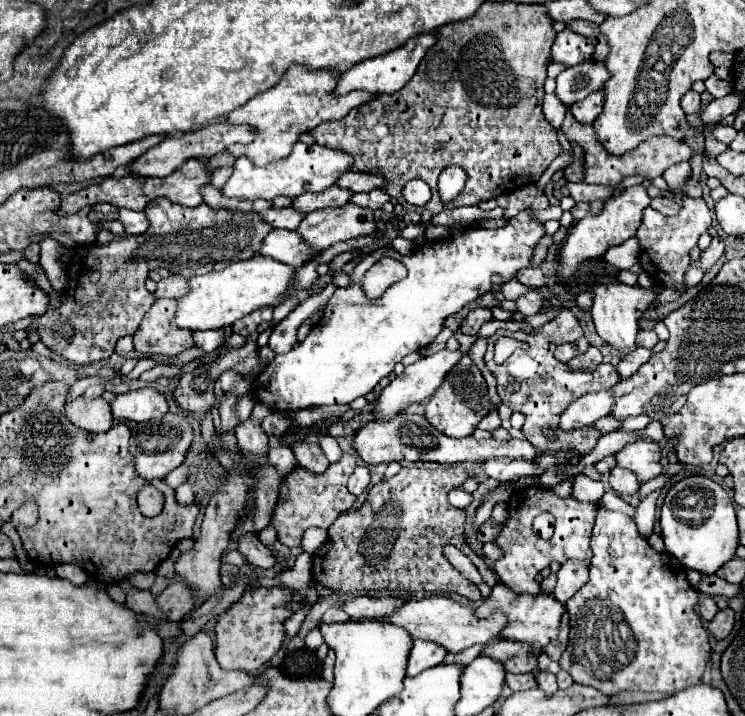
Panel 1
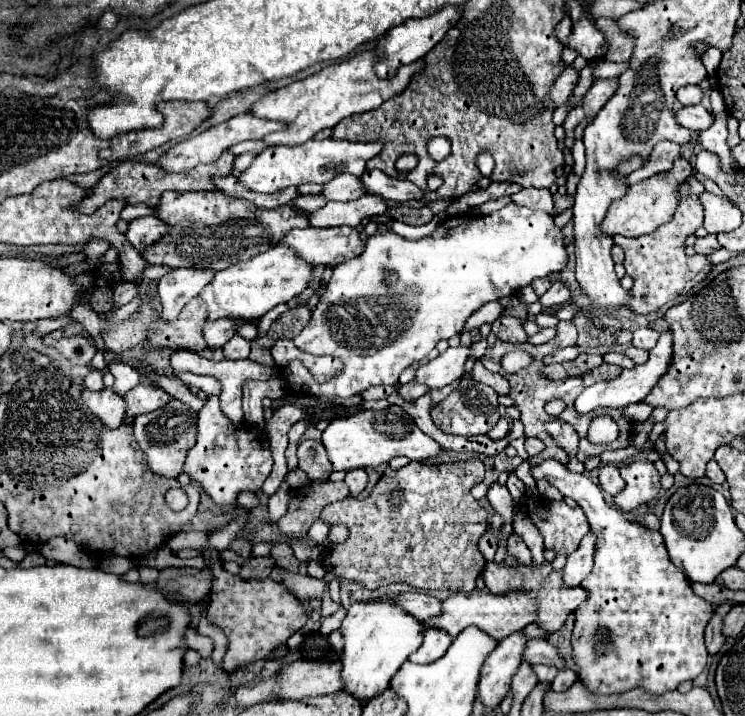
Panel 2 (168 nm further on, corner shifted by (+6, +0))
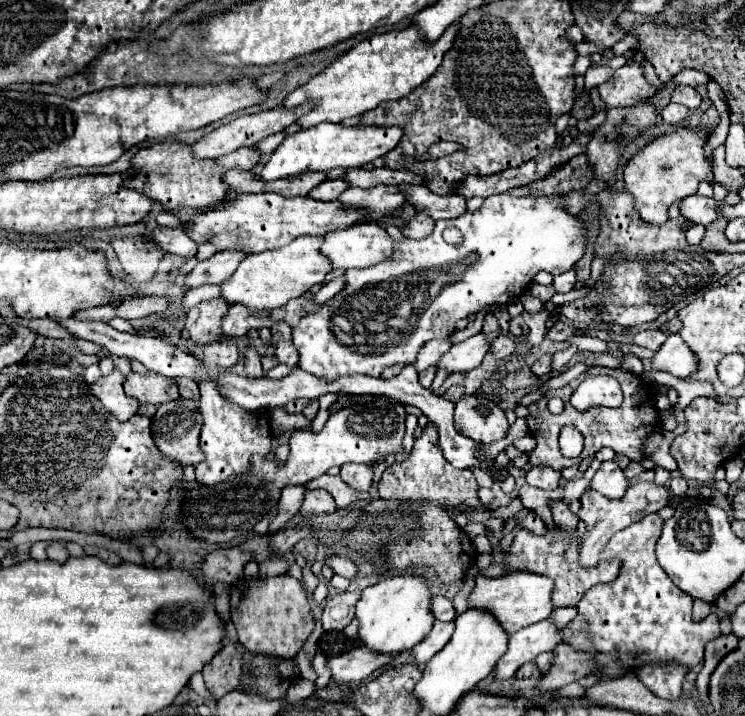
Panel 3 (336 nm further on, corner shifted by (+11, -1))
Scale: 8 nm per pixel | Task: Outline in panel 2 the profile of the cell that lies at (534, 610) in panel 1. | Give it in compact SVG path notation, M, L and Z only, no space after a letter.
M488 563L486 569L482 571L482 577L484 577L484 583L492 595L504 595L504 593L508 595L512 591L532 593L536 597L536 607L538 607L534 623L542 631L546 631L548 635L550 633L556 633L558 629L562 629L566 617L586 599L586 591L582 587L566 587L562 583L560 573L556 573L550 563L544 563L542 567L538 567L538 565L532 565L532 567L520 565L516 569L506 567L502 563Z

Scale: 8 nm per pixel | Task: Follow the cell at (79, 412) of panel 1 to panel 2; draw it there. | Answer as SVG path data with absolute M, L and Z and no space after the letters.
M84 389L82 399L84 399L86 409L94 413L94 417L98 417L108 429L116 429L124 421L126 403L112 389L104 389L100 393Z

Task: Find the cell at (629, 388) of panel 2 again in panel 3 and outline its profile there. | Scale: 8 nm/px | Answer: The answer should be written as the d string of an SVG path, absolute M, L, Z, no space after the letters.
M671 334L661 350L653 356L653 368L687 378L697 372L697 356L693 356L693 350L685 344L685 340L681 340L679 334Z

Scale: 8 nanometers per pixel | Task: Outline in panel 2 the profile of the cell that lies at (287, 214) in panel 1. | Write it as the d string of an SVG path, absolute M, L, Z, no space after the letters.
M302 195L302 197L296 197L292 201L292 205L304 213L310 213L310 211L316 211L318 207L324 207L326 201L322 195Z

